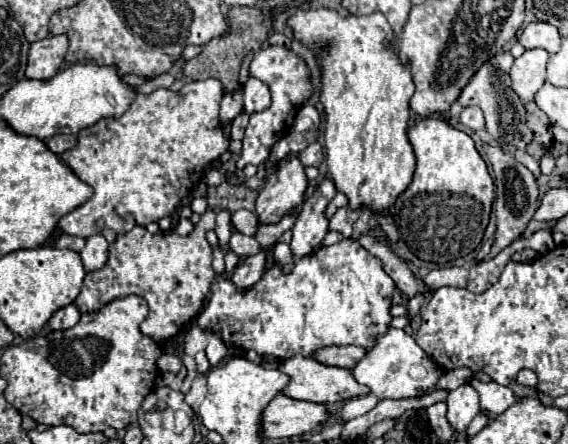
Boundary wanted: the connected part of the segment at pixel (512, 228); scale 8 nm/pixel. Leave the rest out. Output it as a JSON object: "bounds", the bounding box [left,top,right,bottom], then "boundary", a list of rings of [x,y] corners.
{"bounds":[484,144,540,258],"boundary":[[[484,144],[484,150],[492,162],[492,168],[494,168],[494,178],[496,178],[496,204],[494,204],[494,214],[498,218],[498,224],[496,224],[496,234],[494,234],[494,244],[492,244],[492,250],[488,254],[488,258],[494,258],[500,250],[504,250],[506,246],[510,246],[514,240],[518,240],[528,222],[532,220],[534,212],[538,210],[540,206],[540,190],[538,190],[538,184],[536,184],[536,178],[534,174],[520,162],[516,162],[514,156],[510,156],[508,152],[504,152],[500,146],[490,146],[490,144]]]}

